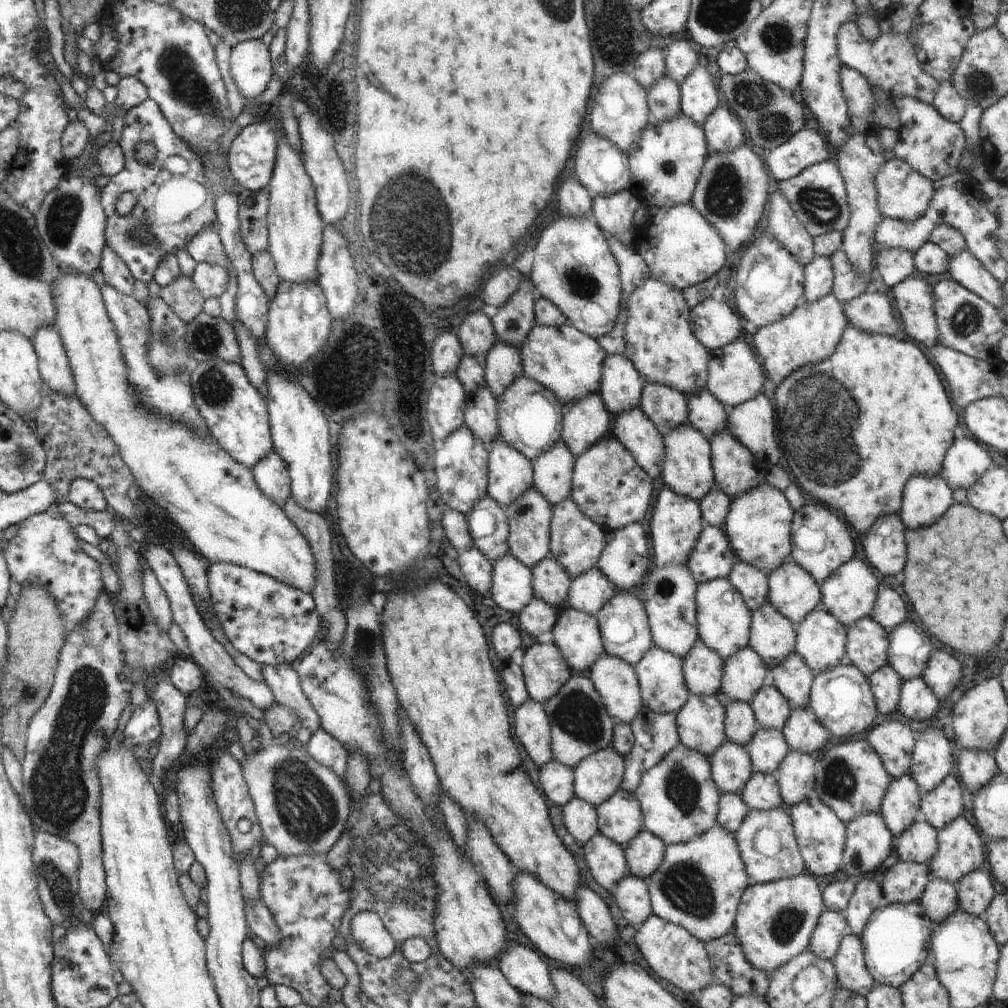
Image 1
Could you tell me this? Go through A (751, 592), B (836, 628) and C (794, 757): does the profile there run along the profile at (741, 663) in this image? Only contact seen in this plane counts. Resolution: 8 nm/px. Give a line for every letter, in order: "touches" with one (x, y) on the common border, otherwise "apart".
A: apart
B: apart
C: apart

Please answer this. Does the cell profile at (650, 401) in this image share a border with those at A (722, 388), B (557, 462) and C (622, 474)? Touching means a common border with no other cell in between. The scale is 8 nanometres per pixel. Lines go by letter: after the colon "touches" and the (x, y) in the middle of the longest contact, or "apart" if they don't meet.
A: apart
B: apart
C: apart

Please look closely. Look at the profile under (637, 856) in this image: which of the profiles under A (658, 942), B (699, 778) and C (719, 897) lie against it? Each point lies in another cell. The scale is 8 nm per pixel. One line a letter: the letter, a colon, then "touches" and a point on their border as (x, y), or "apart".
A: apart
B: touches (654, 835)
C: touches (657, 863)

